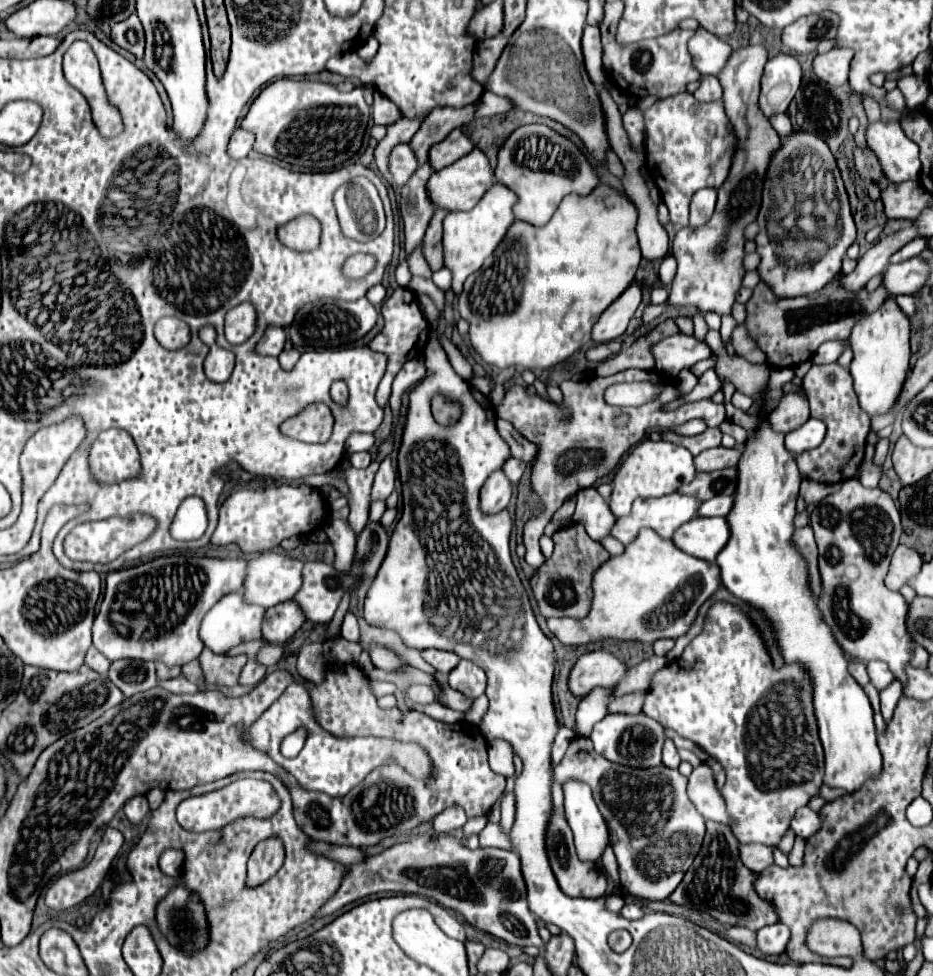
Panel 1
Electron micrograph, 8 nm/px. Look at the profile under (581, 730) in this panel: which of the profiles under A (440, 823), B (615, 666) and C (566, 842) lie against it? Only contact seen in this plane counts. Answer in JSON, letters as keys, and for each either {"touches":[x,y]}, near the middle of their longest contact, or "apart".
{"A":"apart","B":{"touches":[596,688]},"C":"apart"}

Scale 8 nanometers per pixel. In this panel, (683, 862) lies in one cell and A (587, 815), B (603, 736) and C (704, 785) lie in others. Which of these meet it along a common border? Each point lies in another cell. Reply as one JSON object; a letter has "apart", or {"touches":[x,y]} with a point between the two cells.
{"A":{"touches":[596,804]},"B":{"touches":[615,761]},"C":{"touches":[692,802]}}

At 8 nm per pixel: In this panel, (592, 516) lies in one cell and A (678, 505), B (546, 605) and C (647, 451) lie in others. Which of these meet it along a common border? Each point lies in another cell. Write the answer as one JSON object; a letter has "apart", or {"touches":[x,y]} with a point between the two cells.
{"A":{"touches":[612,526]},"B":{"touches":[585,530]},"C":{"touches":[610,509]}}

